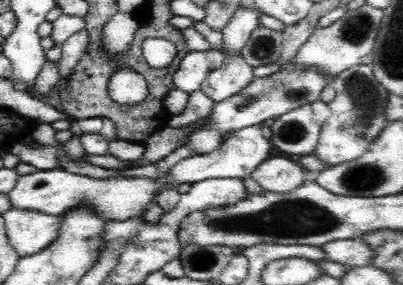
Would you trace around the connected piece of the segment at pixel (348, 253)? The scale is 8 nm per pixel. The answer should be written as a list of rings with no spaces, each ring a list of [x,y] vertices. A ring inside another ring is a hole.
[[[360,238],[334,241],[320,247],[330,261],[350,267],[372,266],[373,250]]]

